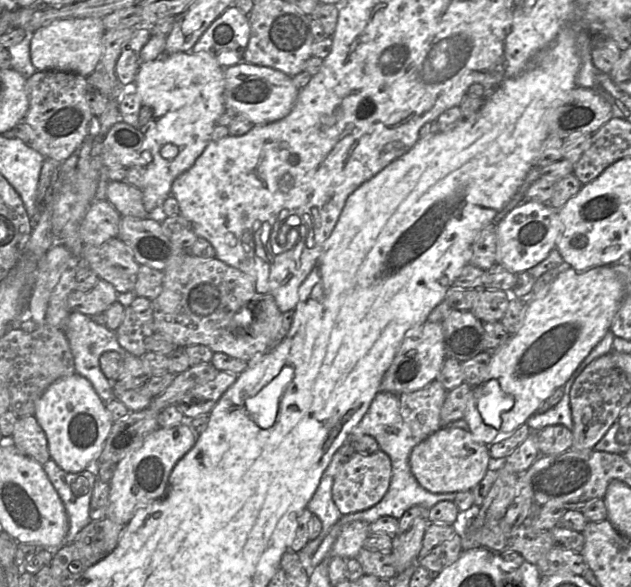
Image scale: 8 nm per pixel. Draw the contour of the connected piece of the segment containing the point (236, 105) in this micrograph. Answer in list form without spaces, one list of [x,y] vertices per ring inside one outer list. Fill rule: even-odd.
[[[241,61],[224,68],[224,104],[246,116],[254,125],[268,124],[286,117],[293,109],[299,89],[292,77],[280,70]]]

